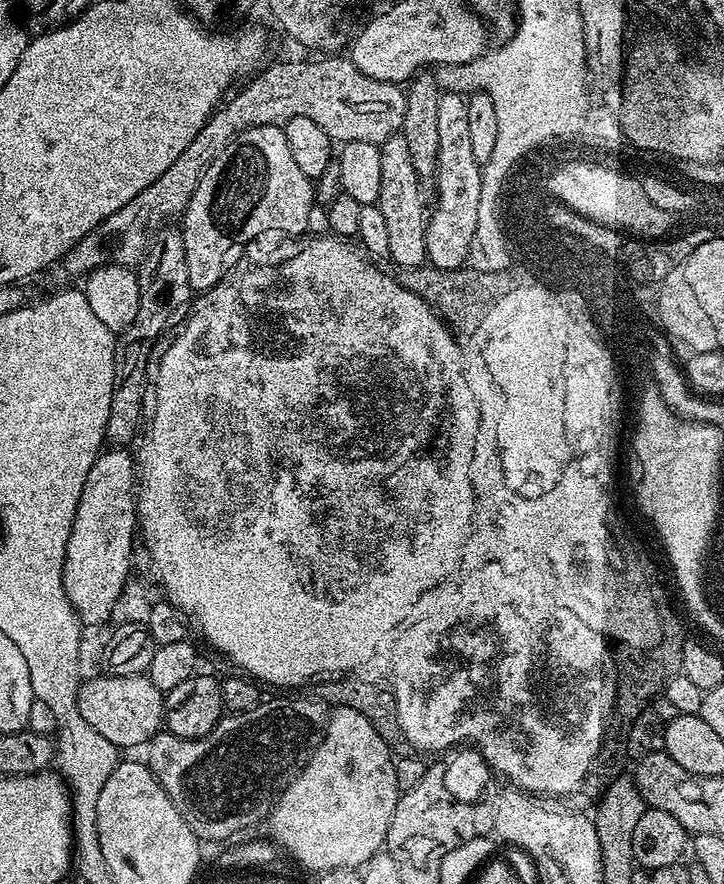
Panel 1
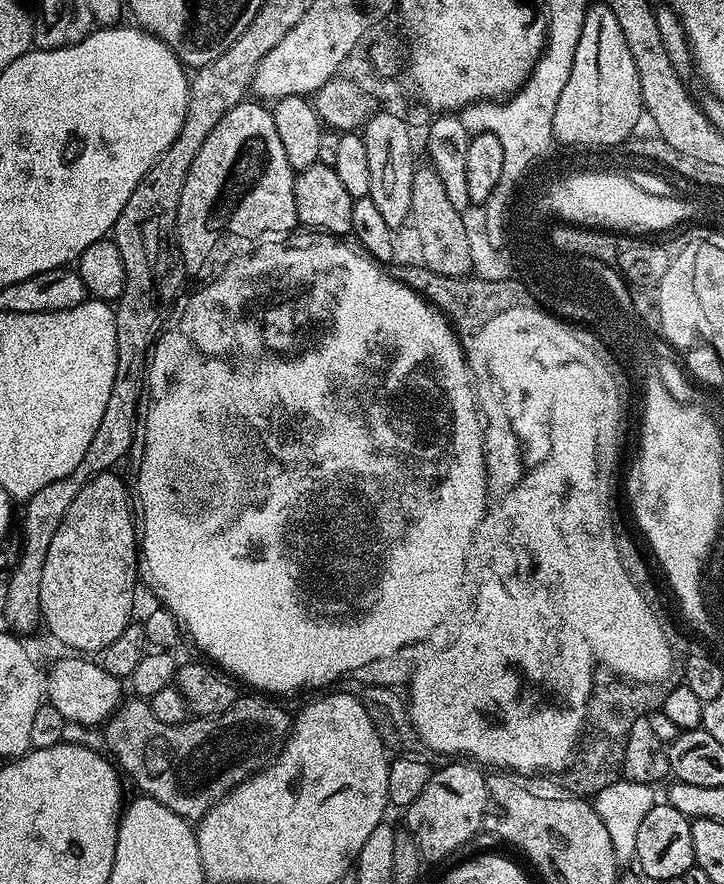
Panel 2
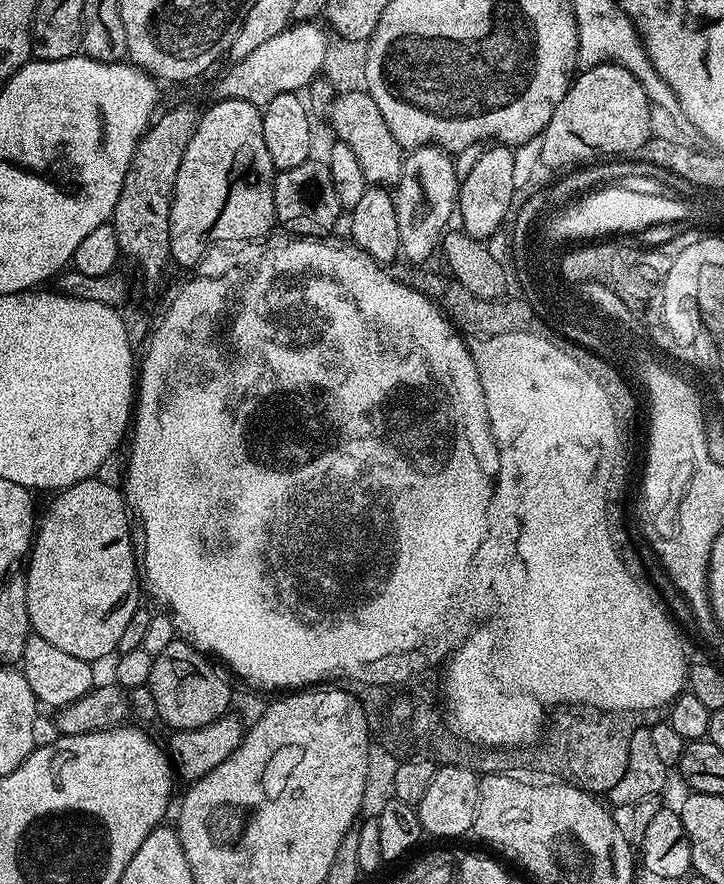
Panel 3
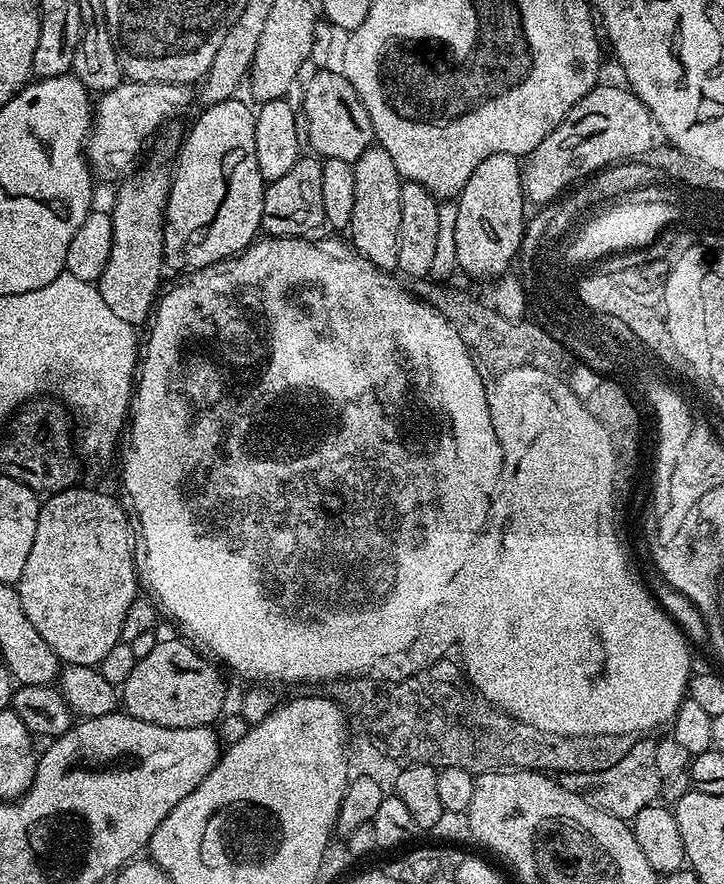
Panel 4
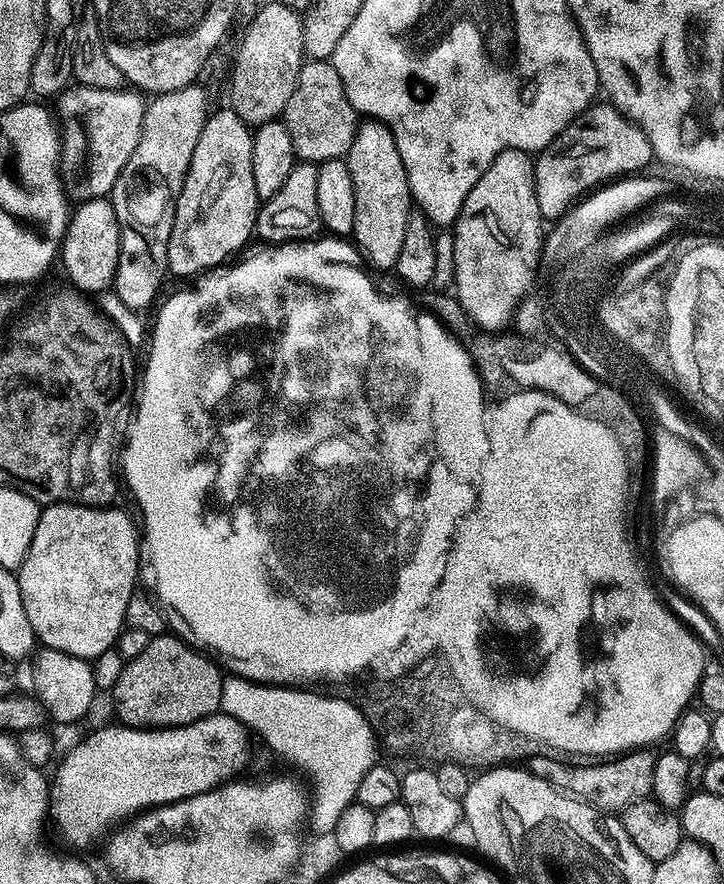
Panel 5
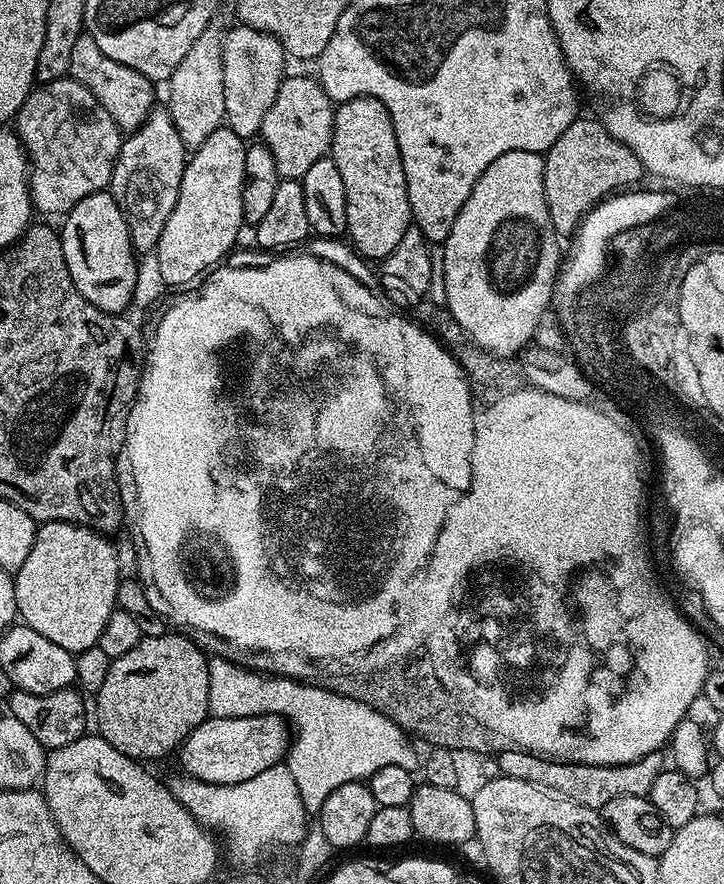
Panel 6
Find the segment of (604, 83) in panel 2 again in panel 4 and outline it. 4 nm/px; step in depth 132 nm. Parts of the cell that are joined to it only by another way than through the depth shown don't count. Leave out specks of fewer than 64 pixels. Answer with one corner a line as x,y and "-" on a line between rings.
597,83
590,89
586,98
566,114
566,118
557,126
550,135
542,138
542,142
527,157
522,168
524,178
524,195
536,206
543,206
552,201
559,201
573,186
593,177
598,172
621,162
632,162
643,152
652,148
652,132
654,133
654,121
648,113
648,108
627,87
619,88
616,84

